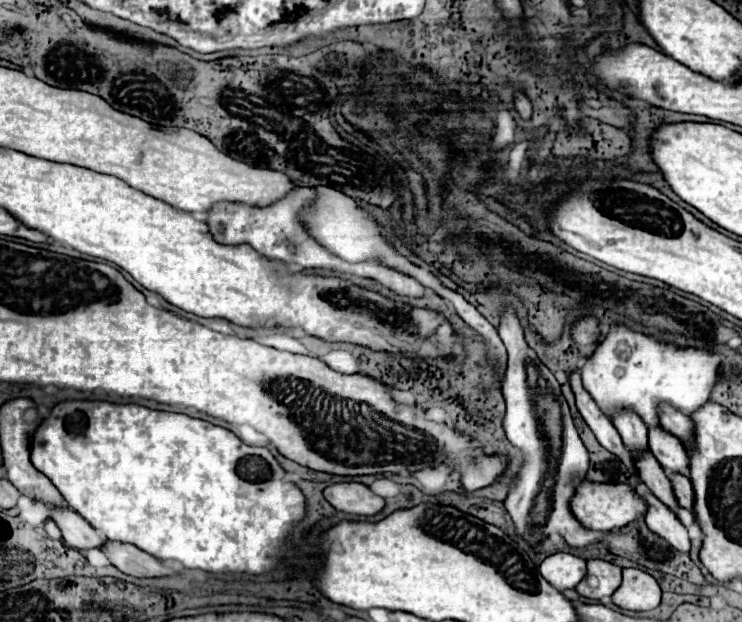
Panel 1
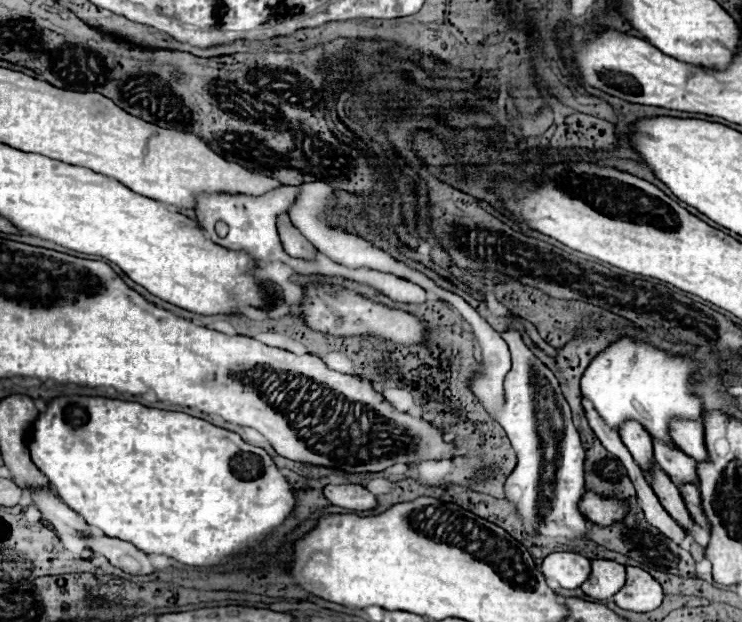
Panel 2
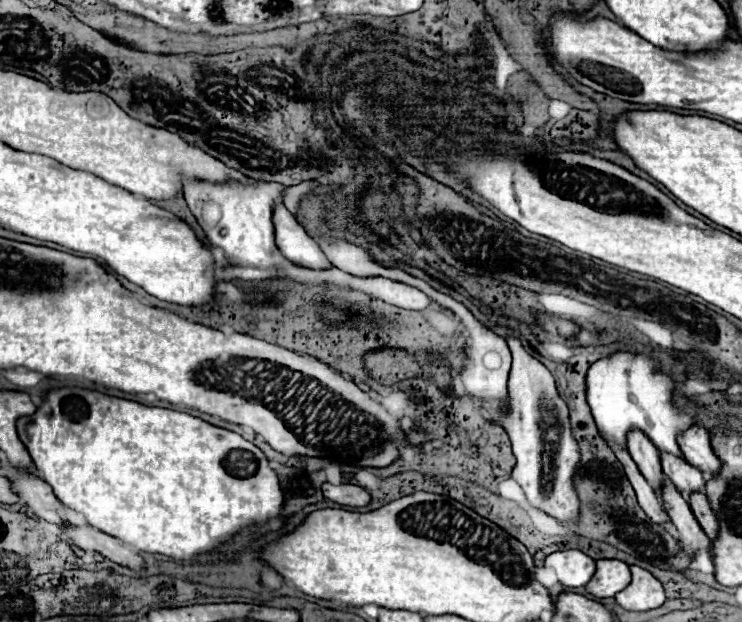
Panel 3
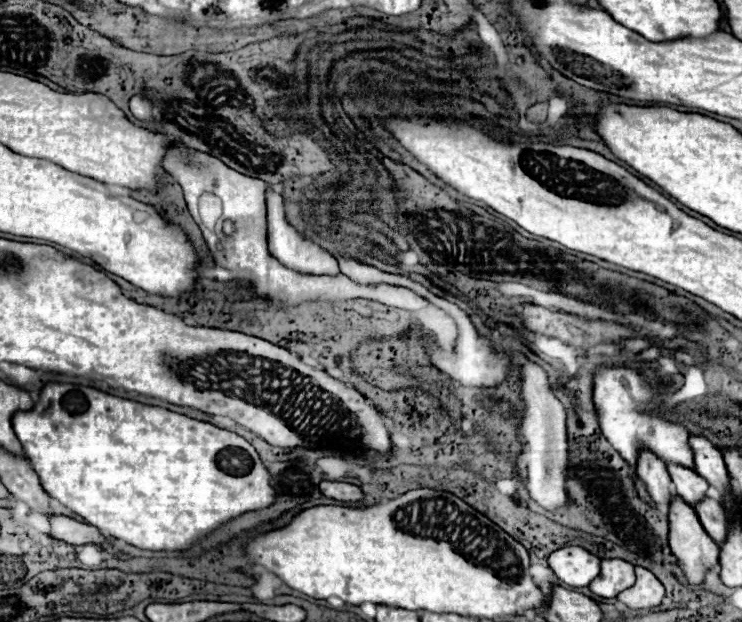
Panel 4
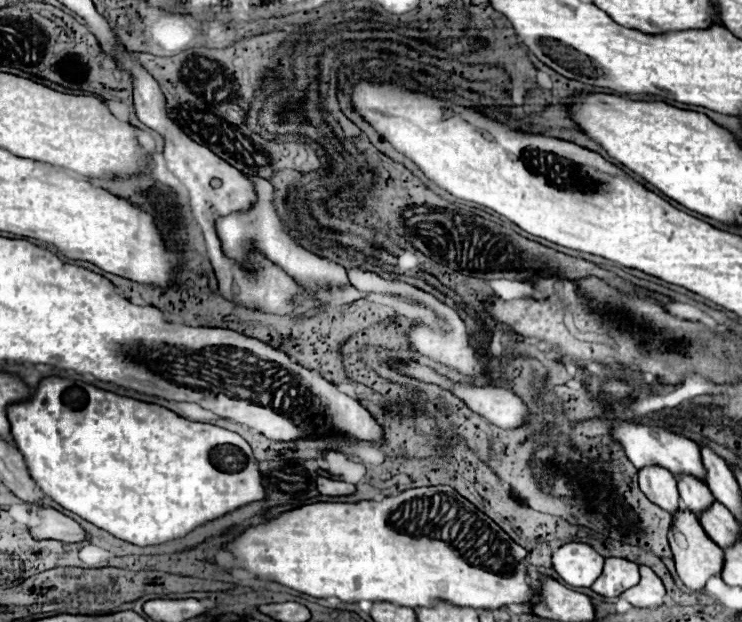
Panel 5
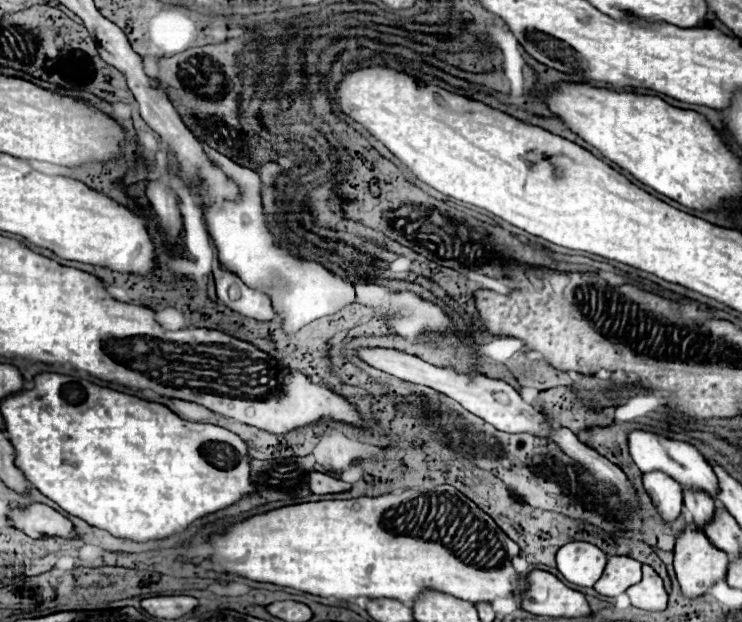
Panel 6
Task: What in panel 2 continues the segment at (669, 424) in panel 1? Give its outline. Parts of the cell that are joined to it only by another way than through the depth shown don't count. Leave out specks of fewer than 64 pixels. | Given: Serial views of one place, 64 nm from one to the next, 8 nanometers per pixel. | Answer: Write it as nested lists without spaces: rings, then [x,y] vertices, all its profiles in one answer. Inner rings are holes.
[[[674,418],[674,420],[670,420],[668,432],[670,432],[674,444],[682,452],[692,456],[694,460],[706,460],[708,458],[706,446],[704,446],[704,426],[702,426],[702,422]]]

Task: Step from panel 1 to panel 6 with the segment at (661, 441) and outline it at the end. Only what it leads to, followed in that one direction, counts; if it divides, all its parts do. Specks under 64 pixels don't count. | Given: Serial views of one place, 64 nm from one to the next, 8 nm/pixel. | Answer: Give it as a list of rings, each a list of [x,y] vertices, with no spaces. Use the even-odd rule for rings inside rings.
[[[684,488],[684,512],[690,514],[694,526],[702,530],[706,522],[710,522],[714,514],[714,498],[708,496],[704,490],[694,490],[694,488]]]

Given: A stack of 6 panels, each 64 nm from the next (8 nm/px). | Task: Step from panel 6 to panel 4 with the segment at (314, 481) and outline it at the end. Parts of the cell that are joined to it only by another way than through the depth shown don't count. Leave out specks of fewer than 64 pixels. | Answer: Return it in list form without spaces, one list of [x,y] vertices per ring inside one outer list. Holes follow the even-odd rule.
[[[320,482],[320,492],[328,498],[340,500],[340,502],[360,502],[364,498],[364,492],[354,486],[354,484],[344,484],[344,482]]]

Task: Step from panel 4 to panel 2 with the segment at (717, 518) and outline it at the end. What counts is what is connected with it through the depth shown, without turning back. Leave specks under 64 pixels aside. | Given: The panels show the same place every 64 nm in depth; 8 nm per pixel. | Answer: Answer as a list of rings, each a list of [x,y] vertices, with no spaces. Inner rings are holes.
[[[678,484],[678,490],[680,490],[680,496],[682,496],[682,500],[684,500],[684,504],[686,504],[692,520],[694,520],[698,526],[702,526],[704,530],[708,530],[710,524],[708,524],[708,520],[706,520],[706,516],[704,516],[704,512],[702,512],[698,488],[696,488],[694,484]]]

